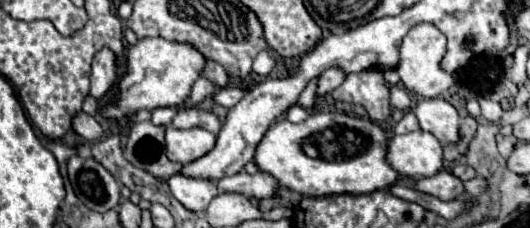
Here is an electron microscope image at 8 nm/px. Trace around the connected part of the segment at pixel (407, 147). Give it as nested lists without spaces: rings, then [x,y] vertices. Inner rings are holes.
[[[419,129],[405,135],[395,135],[389,143],[385,161],[399,175],[411,179],[431,177],[443,165],[443,147],[431,133]]]

